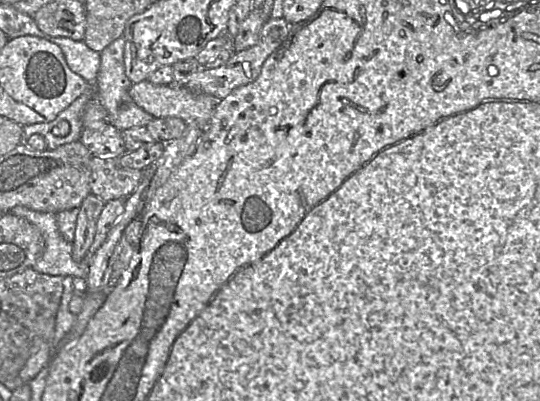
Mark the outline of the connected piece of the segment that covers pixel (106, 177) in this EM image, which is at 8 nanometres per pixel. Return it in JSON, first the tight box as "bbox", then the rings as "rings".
{"bbox":[91,156,142,203],"rings":[[[93,156],[91,160],[91,194],[105,203],[125,200],[142,179],[142,170],[121,167],[117,159]]]}

